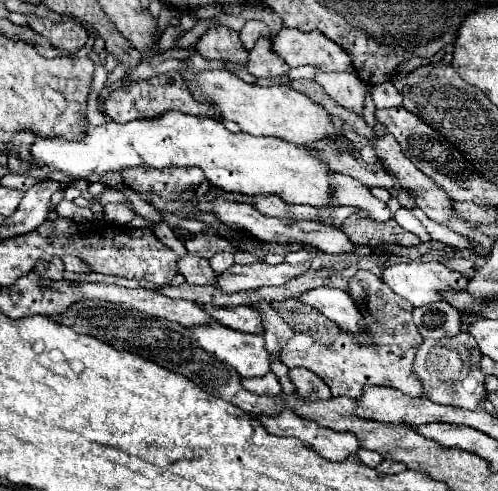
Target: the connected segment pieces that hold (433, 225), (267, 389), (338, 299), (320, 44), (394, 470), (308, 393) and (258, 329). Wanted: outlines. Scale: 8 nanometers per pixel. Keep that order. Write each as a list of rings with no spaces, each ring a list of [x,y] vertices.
[[[419,207],[412,209],[412,212],[425,226],[431,239],[459,249],[470,248],[472,246],[473,243],[469,237],[459,235],[449,230],[447,226],[432,221]]]
[[[267,372],[265,376],[255,376],[255,378],[243,378],[241,380],[243,388],[249,392],[255,392],[259,396],[277,396],[281,390],[281,384],[273,372]]]
[[[319,286],[313,290],[307,290],[299,296],[303,304],[309,304],[323,312],[329,320],[333,320],[339,328],[345,328],[353,334],[357,334],[361,328],[361,314],[351,300],[351,296],[343,290],[329,288],[329,286]]]
[[[281,28],[271,38],[271,50],[289,66],[321,66],[325,72],[351,72],[351,58],[347,52],[325,38],[319,30],[299,32],[297,28]]]
[[[383,460],[383,462],[377,466],[377,470],[379,470],[381,474],[399,474],[399,472],[405,470],[405,464],[399,464],[399,462],[395,462],[395,460]]]
[[[291,368],[291,370],[289,370],[289,378],[291,378],[291,382],[295,384],[297,394],[299,394],[303,400],[315,402],[315,400],[329,400],[329,398],[331,398],[329,386],[327,386],[317,374],[313,374],[311,370]]]
[[[199,304],[207,314],[211,314],[219,324],[239,330],[239,332],[249,332],[249,334],[261,334],[263,332],[263,322],[257,310],[245,306],[245,308],[211,308],[211,304]]]

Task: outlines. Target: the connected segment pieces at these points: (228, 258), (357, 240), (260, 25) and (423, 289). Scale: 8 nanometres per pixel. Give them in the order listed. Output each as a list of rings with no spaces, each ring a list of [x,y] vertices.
[[[219,252],[219,254],[215,254],[215,256],[209,260],[209,264],[211,264],[211,268],[219,274],[219,272],[225,272],[227,268],[233,266],[233,256],[231,256],[229,252]]]
[[[353,214],[351,218],[347,218],[343,222],[343,232],[347,232],[347,238],[353,244],[367,244],[367,246],[377,246],[383,242],[415,246],[421,242],[417,236],[395,236],[395,222],[381,224],[361,214]]]
[[[249,20],[249,22],[241,28],[241,32],[239,32],[239,38],[241,38],[241,42],[243,42],[243,46],[245,46],[247,50],[253,48],[255,40],[261,38],[261,36],[269,36],[269,26],[267,26],[265,22],[259,22],[259,20]]]
[[[409,260],[409,262],[395,262],[395,264],[387,264],[383,270],[381,270],[381,280],[395,292],[399,294],[401,298],[409,300],[413,306],[425,306],[425,304],[431,304],[431,302],[437,302],[441,300],[441,292],[447,290],[447,288],[465,288],[467,286],[467,280],[449,270],[447,266],[439,264],[439,262],[419,262],[419,260]]]

